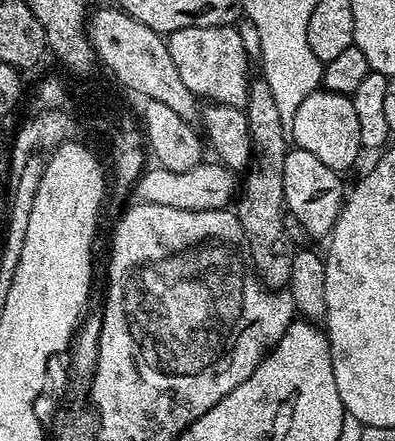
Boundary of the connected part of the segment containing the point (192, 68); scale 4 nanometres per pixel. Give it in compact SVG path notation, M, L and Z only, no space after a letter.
M237 26L180 29L168 36L166 48L172 57L172 65L176 65L176 73L180 73L180 81L184 81L199 100L245 108L252 82L251 76L246 74L252 60L245 51Z

